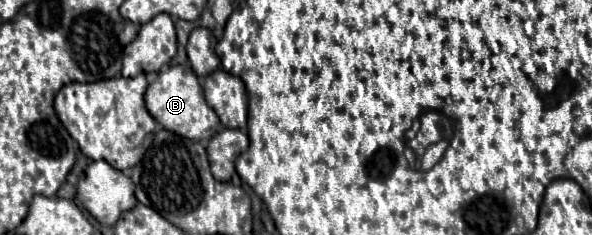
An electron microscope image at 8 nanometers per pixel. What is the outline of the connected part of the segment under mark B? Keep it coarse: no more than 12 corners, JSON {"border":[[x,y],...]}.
{"border":[[191,66],[159,72],[149,114],[169,132],[209,140],[221,130]]}

